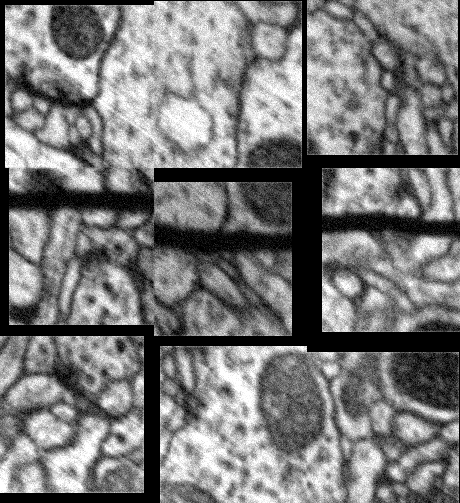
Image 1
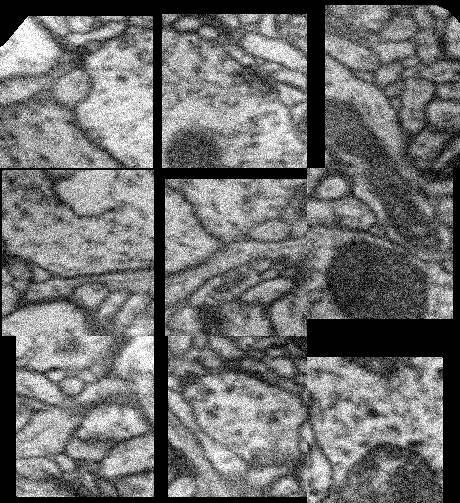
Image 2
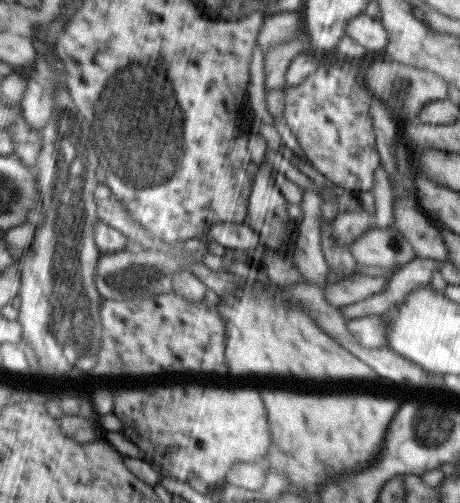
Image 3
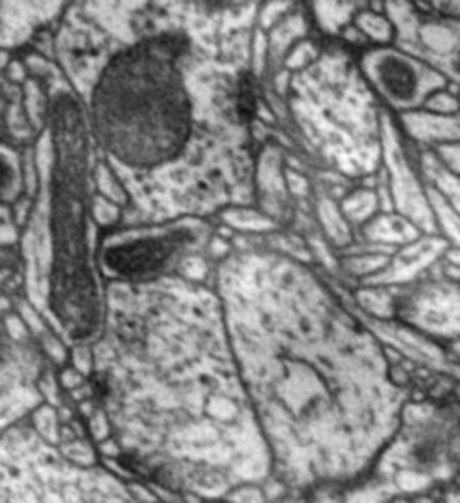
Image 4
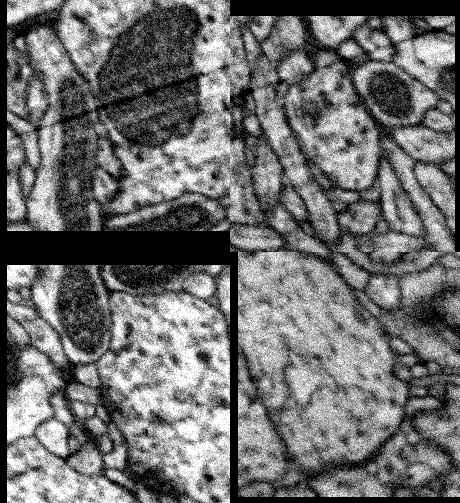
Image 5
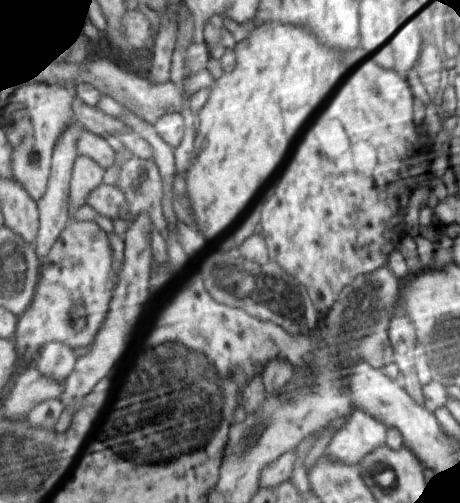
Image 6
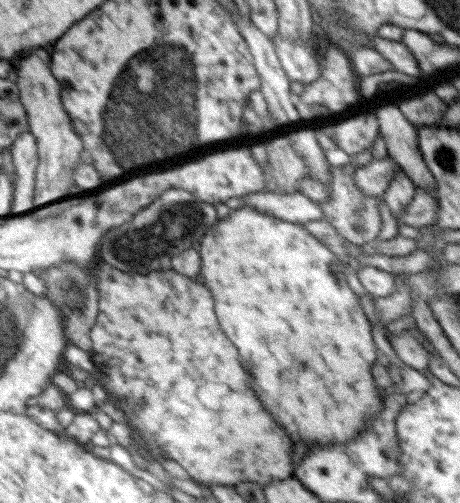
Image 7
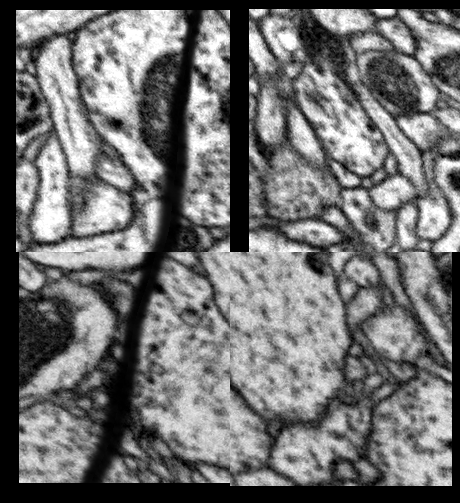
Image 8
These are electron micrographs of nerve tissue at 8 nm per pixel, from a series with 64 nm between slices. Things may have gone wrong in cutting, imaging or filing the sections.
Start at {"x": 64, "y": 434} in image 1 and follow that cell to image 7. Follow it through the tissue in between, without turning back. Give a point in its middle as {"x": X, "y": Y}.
{"x": 402, "y": 60}

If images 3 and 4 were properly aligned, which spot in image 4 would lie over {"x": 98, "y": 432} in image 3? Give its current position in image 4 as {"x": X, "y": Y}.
{"x": 94, "y": 459}

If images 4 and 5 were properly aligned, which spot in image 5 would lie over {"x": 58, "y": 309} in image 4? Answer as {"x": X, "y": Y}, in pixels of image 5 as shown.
{"x": 64, "y": 322}

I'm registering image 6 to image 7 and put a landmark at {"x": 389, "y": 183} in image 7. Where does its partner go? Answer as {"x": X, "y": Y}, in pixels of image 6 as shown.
{"x": 91, "y": 185}

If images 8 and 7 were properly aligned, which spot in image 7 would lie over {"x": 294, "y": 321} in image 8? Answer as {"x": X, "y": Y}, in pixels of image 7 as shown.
{"x": 315, "y": 324}

